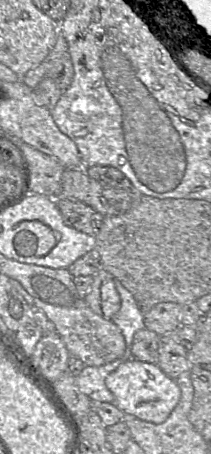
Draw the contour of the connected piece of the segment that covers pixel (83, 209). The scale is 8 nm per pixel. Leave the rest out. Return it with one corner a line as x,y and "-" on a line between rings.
68,197
56,198
63,222
80,232
95,238
104,217
89,205

